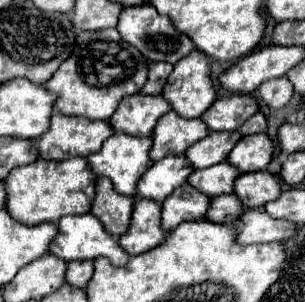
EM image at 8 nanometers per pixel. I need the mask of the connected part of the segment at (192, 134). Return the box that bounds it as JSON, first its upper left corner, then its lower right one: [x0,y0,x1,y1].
[152,110,208,160]

